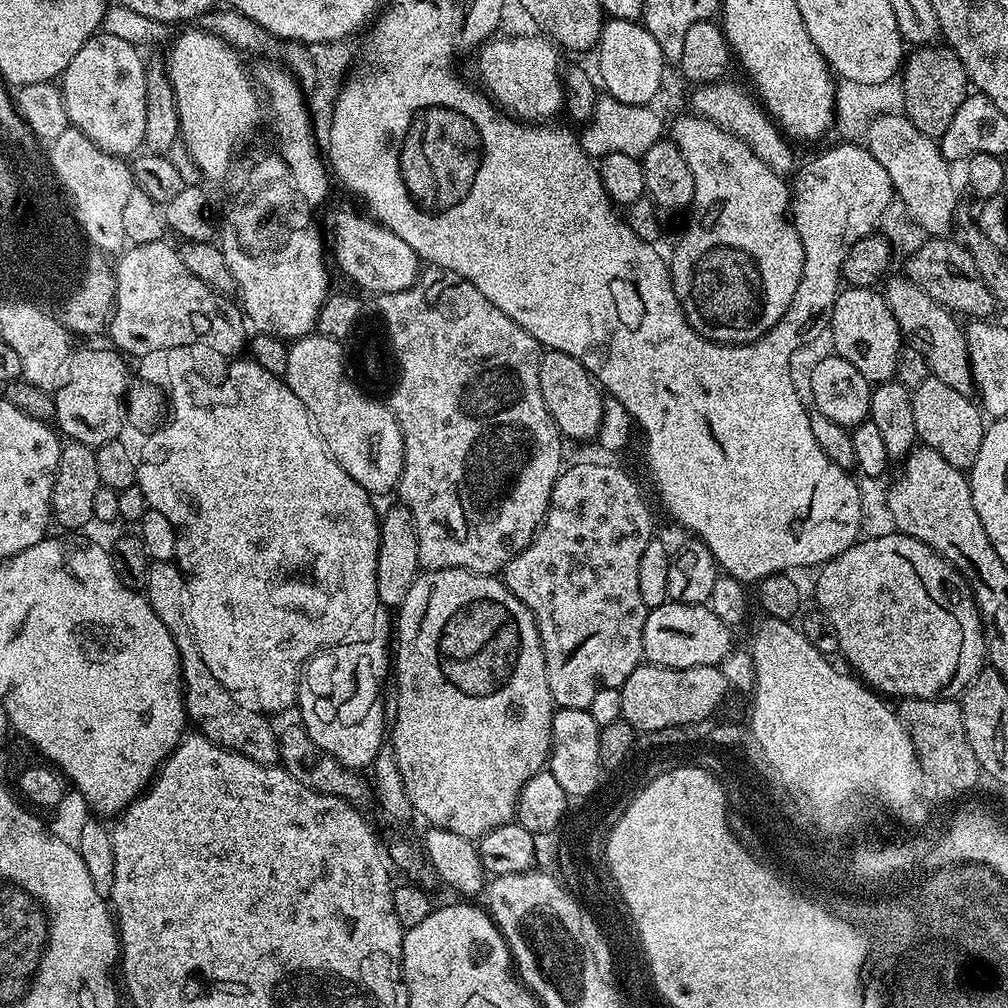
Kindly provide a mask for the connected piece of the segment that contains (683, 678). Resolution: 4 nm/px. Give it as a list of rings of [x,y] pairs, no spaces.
[[[642,662],[619,688],[622,694],[622,718],[637,732],[652,732],[658,731],[664,724],[672,727],[676,721],[692,721],[704,716],[720,699],[721,689],[724,688],[722,675],[723,672],[715,664],[693,668],[663,668],[660,664]]]

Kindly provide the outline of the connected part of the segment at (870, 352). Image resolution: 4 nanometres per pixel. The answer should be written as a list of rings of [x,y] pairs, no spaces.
[[[848,286],[837,295],[830,317],[830,336],[835,355],[844,357],[854,370],[858,370],[870,382],[891,380],[896,374],[898,354],[902,347],[902,337],[898,322],[894,322],[894,314],[890,306],[884,301],[883,295],[872,286]]]

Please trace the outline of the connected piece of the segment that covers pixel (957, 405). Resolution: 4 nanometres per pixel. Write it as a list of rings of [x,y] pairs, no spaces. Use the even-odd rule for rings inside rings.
[[[935,378],[922,382],[922,386],[911,389],[911,393],[919,443],[930,450],[938,450],[938,454],[942,454],[950,466],[971,470],[974,458],[978,458],[986,427],[986,416],[979,403],[971,395],[953,390],[946,386],[946,382]]]

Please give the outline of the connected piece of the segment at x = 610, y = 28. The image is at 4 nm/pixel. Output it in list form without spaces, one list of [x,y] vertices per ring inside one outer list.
[[[609,19],[600,31],[600,80],[603,91],[628,104],[649,105],[654,94],[661,88],[666,71],[662,46],[654,42],[654,34],[644,28],[643,23],[634,20]]]

